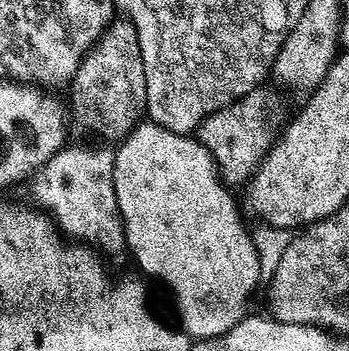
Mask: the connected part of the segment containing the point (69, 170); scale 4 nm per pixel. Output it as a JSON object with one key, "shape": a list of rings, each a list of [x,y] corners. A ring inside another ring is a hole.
{"shape":[[[83,144],[64,146],[49,162],[42,164],[30,177],[31,196],[36,205],[55,221],[64,237],[86,244],[100,253],[115,256],[127,247],[123,219],[117,206],[113,182],[115,153],[110,147],[86,148]]]}

